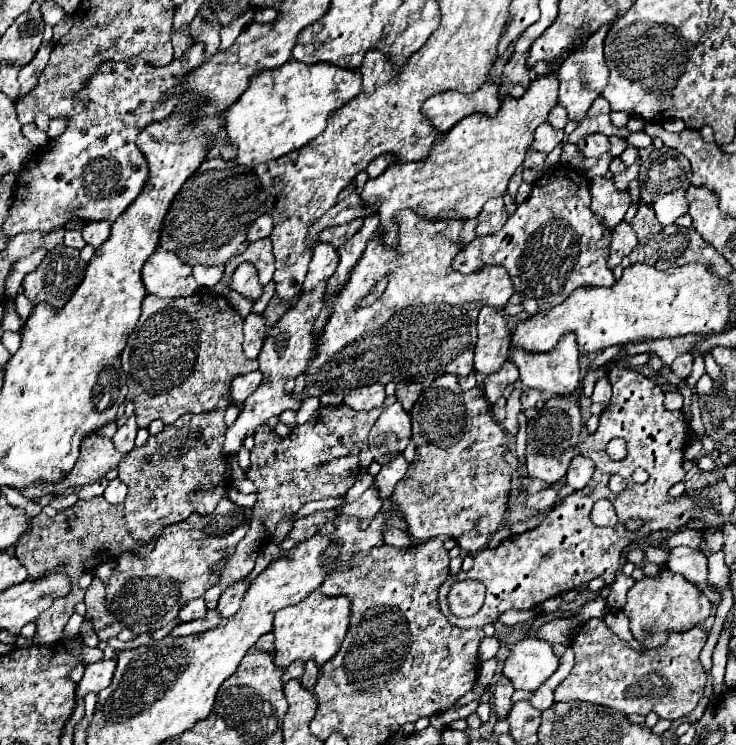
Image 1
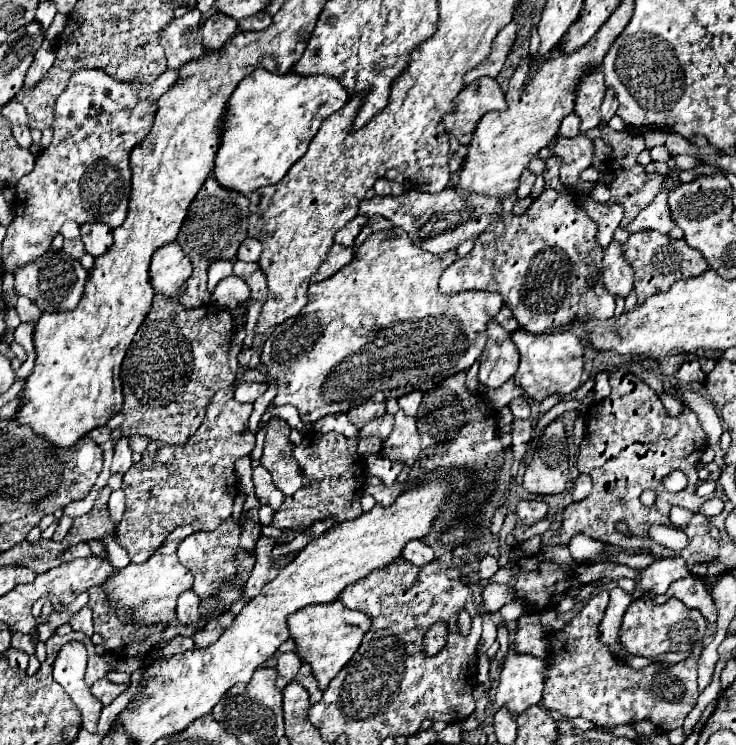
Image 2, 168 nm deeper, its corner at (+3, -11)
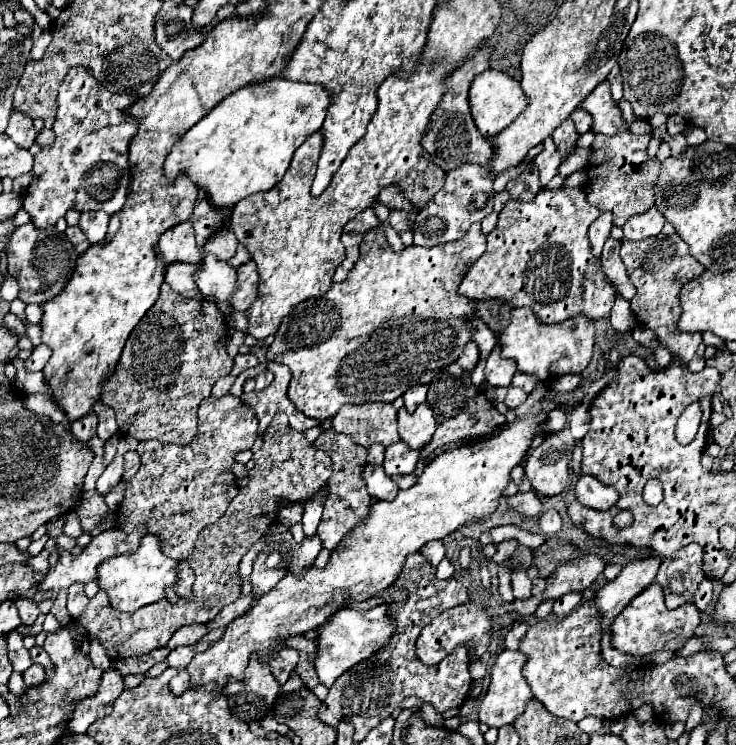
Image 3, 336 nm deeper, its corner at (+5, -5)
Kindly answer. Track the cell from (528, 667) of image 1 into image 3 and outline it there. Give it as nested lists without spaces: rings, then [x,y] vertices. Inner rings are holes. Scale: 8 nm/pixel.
[[[504,650],[494,666],[492,666],[492,672],[490,672],[490,686],[486,690],[486,696],[482,698],[480,702],[480,708],[478,708],[478,720],[488,724],[490,728],[502,728],[506,724],[512,724],[524,710],[526,702],[530,698],[534,698],[526,678],[522,676],[522,668],[526,664],[526,656],[522,652],[510,652],[510,650]]]

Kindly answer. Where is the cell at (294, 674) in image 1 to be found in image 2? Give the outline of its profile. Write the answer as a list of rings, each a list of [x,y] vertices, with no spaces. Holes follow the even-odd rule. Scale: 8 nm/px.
[[[294,652],[280,654],[278,656],[278,664],[276,664],[276,672],[278,672],[276,686],[282,690],[286,684],[290,684],[296,678],[298,668],[300,668],[300,658]]]

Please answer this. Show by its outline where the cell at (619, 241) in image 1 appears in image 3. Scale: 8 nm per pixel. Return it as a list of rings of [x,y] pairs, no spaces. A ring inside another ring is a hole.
[[[608,238],[606,244],[604,244],[604,252],[602,252],[602,272],[606,274],[606,278],[610,282],[616,284],[618,288],[618,294],[626,300],[630,300],[636,290],[634,290],[634,284],[628,280],[628,274],[626,274],[626,268],[622,264],[622,258],[620,258],[620,240],[614,240],[614,238]]]

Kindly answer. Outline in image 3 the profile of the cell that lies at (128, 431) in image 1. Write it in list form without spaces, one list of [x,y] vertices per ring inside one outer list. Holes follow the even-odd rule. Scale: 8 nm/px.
[[[116,456],[116,458],[106,466],[106,470],[102,472],[102,476],[100,476],[98,482],[96,482],[96,490],[98,490],[98,494],[106,496],[114,486],[120,484],[122,468],[124,468],[124,458],[122,458],[122,456]]]

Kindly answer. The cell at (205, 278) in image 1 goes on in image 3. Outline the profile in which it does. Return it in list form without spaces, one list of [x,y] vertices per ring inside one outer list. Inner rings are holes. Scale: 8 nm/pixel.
[[[220,230],[218,234],[214,234],[214,238],[208,238],[208,242],[204,244],[204,252],[206,254],[214,254],[218,260],[228,262],[234,252],[236,252],[238,240],[234,236],[232,230]]]

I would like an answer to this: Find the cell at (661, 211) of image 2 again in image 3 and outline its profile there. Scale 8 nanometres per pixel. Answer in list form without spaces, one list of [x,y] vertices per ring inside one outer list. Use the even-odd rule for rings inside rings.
[[[650,208],[646,214],[638,214],[624,224],[624,238],[622,240],[644,240],[650,236],[658,236],[666,218],[658,214],[656,208]]]

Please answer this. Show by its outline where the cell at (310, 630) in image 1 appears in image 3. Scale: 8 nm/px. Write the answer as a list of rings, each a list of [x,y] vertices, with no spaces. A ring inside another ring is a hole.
[[[376,606],[372,610],[352,610],[352,608],[340,608],[336,614],[332,614],[332,620],[326,622],[322,628],[318,628],[318,656],[316,656],[316,672],[320,682],[330,688],[338,676],[354,668],[356,664],[368,660],[374,656],[390,636],[396,632],[396,622],[388,614],[388,606]]]

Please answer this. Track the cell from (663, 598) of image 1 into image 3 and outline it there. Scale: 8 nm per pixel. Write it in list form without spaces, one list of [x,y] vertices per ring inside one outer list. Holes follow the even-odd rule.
[[[652,582],[642,594],[638,594],[630,606],[622,610],[622,614],[612,622],[610,634],[612,634],[612,646],[624,654],[632,656],[648,656],[652,652],[660,650],[678,650],[690,640],[700,624],[700,612],[694,606],[694,602],[688,602],[686,606],[680,606],[678,610],[668,610],[664,604],[664,592],[662,588]]]

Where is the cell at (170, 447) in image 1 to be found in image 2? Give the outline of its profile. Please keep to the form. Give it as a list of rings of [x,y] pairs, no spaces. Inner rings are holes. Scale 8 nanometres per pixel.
[[[234,388],[218,390],[208,406],[206,418],[194,436],[184,446],[168,446],[162,442],[150,442],[142,452],[142,460],[132,464],[124,474],[122,490],[126,494],[126,512],[118,524],[118,544],[130,554],[134,564],[144,564],[166,540],[166,536],[178,526],[194,526],[194,530],[216,530],[232,514],[232,502],[238,496],[238,484],[234,476],[234,462],[254,448],[254,434],[246,432],[252,404],[240,404],[234,400]]]

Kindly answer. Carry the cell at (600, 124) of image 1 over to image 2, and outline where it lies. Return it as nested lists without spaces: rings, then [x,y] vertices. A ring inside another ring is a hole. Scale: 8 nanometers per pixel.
[[[608,90],[606,96],[604,96],[604,100],[602,100],[602,106],[600,106],[600,110],[602,110],[602,122],[600,122],[600,128],[604,128],[604,126],[608,124],[608,120],[616,114],[616,108],[618,108],[616,98],[614,98],[612,92]]]

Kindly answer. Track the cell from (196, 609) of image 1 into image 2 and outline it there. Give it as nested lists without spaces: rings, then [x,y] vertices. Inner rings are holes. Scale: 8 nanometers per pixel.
[[[188,590],[184,592],[184,596],[180,596],[178,600],[178,622],[184,624],[184,626],[194,626],[198,620],[200,620],[200,612],[198,612],[198,604],[200,604],[200,598]]]

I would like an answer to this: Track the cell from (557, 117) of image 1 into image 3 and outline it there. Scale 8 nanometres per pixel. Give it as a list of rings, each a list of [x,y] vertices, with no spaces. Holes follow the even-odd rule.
[[[582,108],[574,110],[570,118],[574,120],[574,124],[576,124],[576,132],[578,132],[578,134],[584,134],[584,132],[588,132],[588,130],[592,128],[592,116],[590,116],[586,110],[582,110]]]

